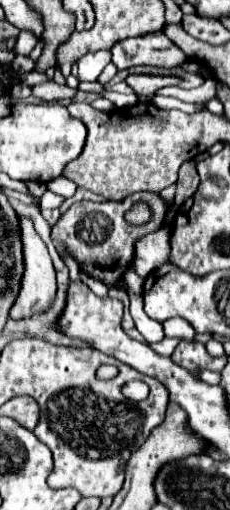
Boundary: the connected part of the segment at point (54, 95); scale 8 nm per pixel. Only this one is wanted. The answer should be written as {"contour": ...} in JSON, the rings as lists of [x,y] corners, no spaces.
{"contour":[[[47,81],[47,83],[41,83],[39,85],[39,99],[43,101],[61,101],[61,99],[73,99],[77,93],[77,89],[69,89],[67,85],[65,87],[57,87],[55,83]]]}

